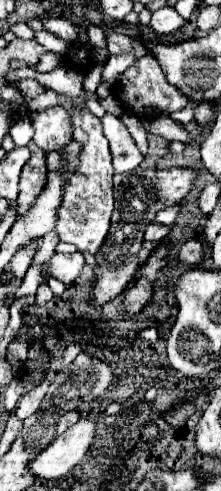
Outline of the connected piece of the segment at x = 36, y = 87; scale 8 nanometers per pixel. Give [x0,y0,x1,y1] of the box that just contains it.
[16,78,46,92]

